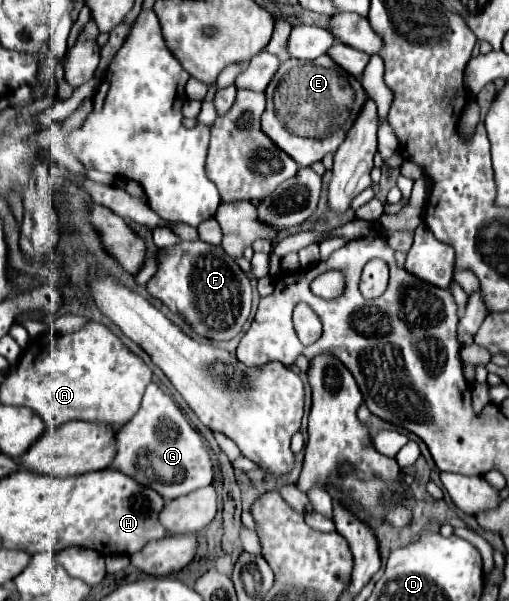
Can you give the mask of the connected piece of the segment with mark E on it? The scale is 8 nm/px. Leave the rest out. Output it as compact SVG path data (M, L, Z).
M328 57L316 61L290 59L282 63L264 93L266 111L262 113L260 127L300 167L320 161L326 153L334 153L366 101L362 83L338 69Z

